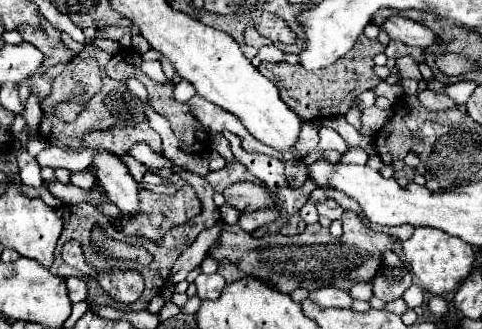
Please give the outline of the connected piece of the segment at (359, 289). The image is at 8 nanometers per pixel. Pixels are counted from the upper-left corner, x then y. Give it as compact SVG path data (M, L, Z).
M356 283L352 289L350 289L350 295L352 299L362 299L362 301L370 301L372 299L372 283Z

